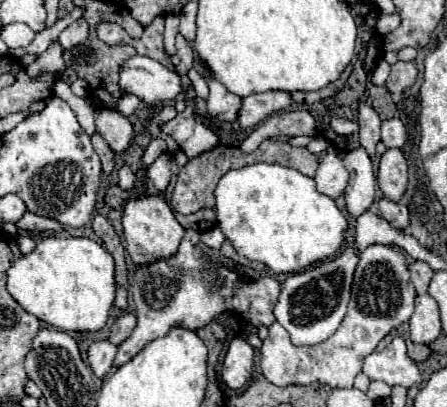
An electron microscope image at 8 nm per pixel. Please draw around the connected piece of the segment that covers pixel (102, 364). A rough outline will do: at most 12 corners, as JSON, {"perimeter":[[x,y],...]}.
{"perimeter":[[111,341],[87,349],[93,373],[103,379],[117,353]]}

